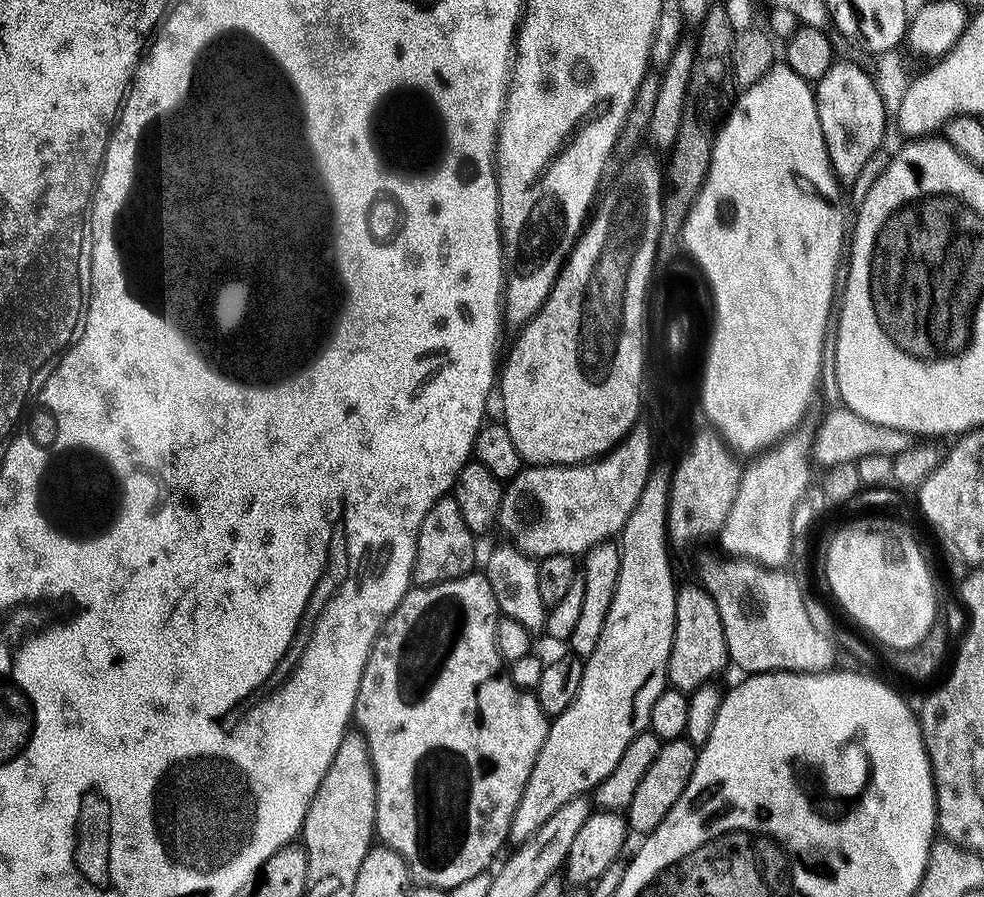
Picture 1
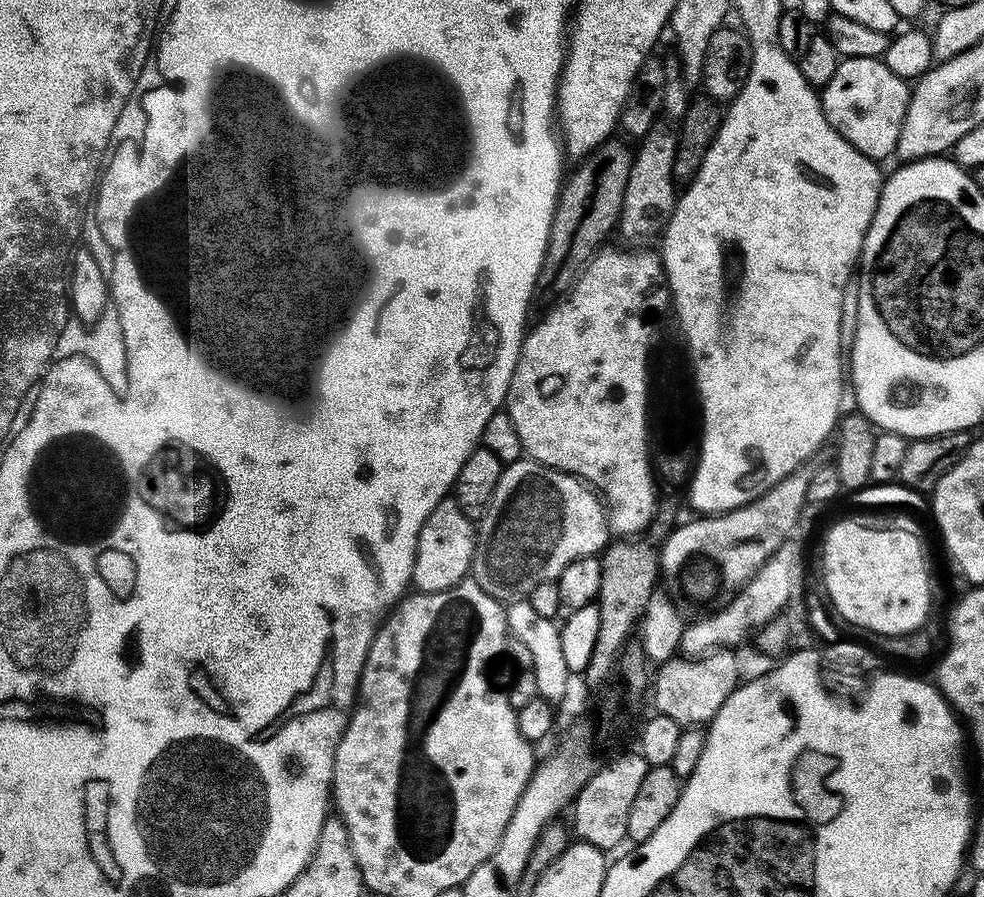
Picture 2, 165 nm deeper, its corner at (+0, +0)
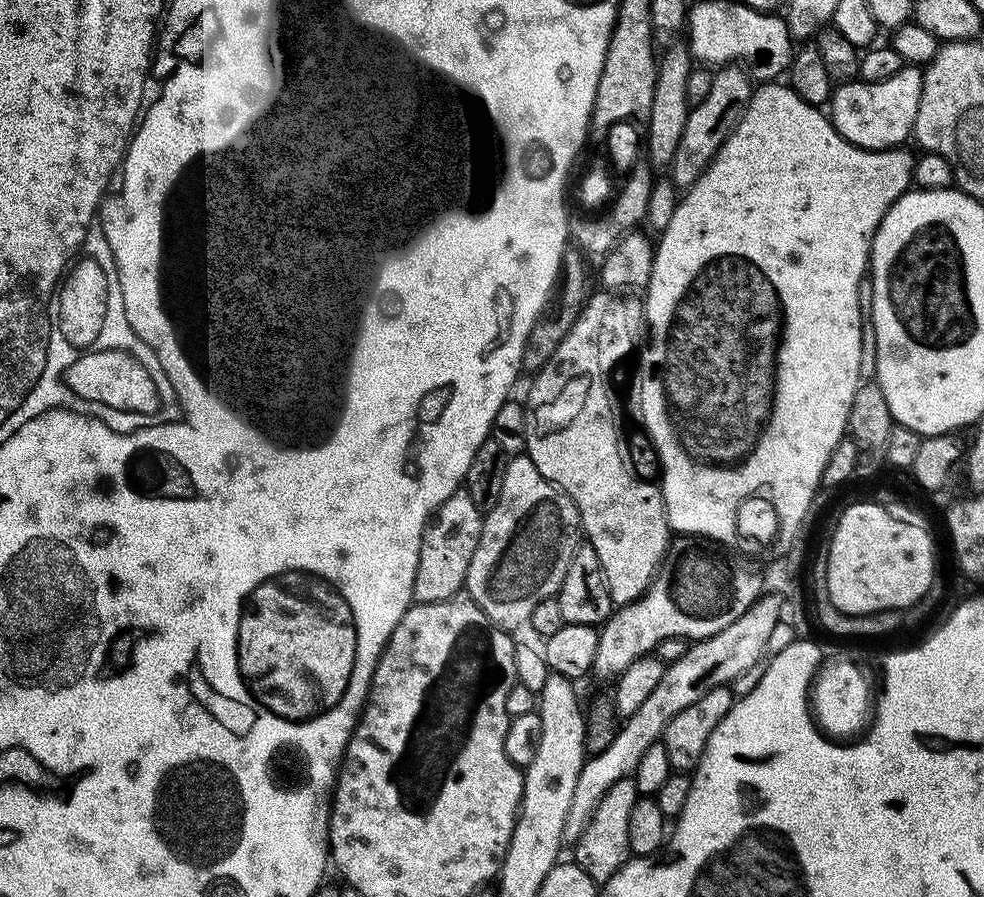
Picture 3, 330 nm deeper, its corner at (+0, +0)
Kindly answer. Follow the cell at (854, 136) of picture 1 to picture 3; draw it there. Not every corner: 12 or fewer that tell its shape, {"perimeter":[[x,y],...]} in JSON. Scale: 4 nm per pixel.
{"perimeter":[[922,72],[837,83],[830,119],[881,152],[912,136]]}

